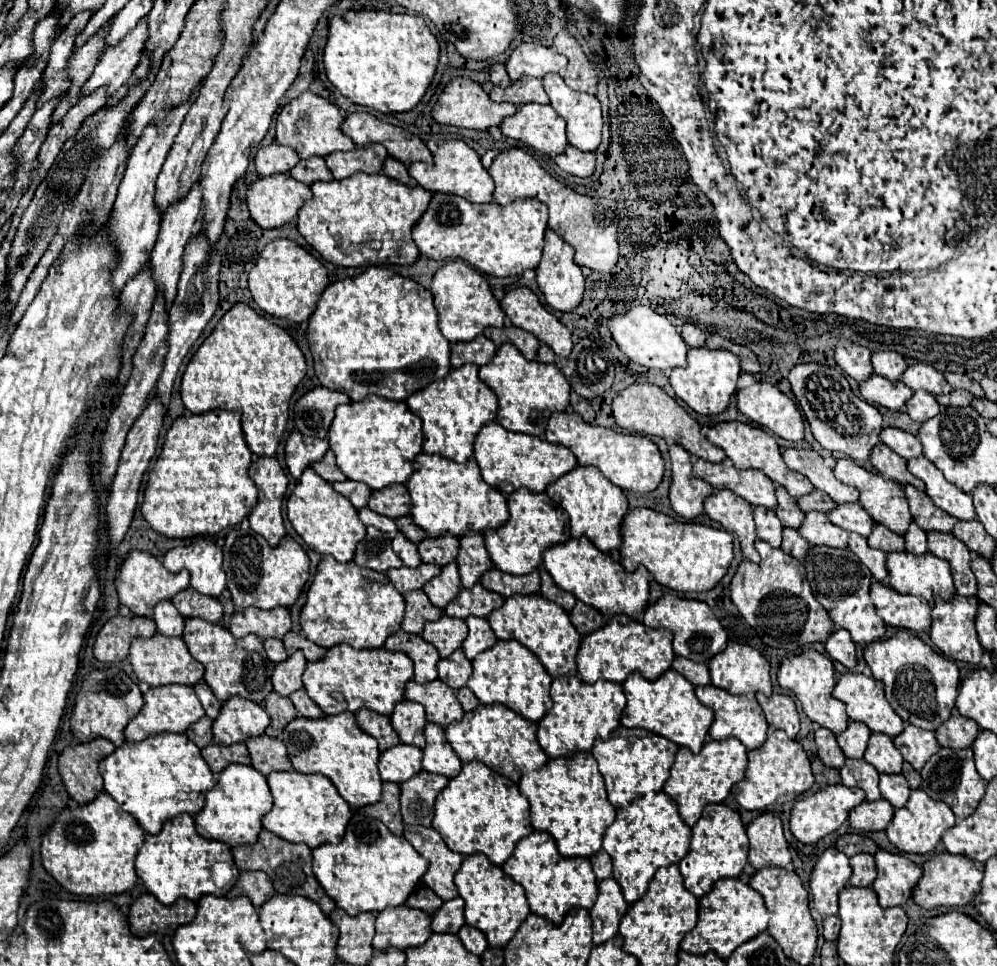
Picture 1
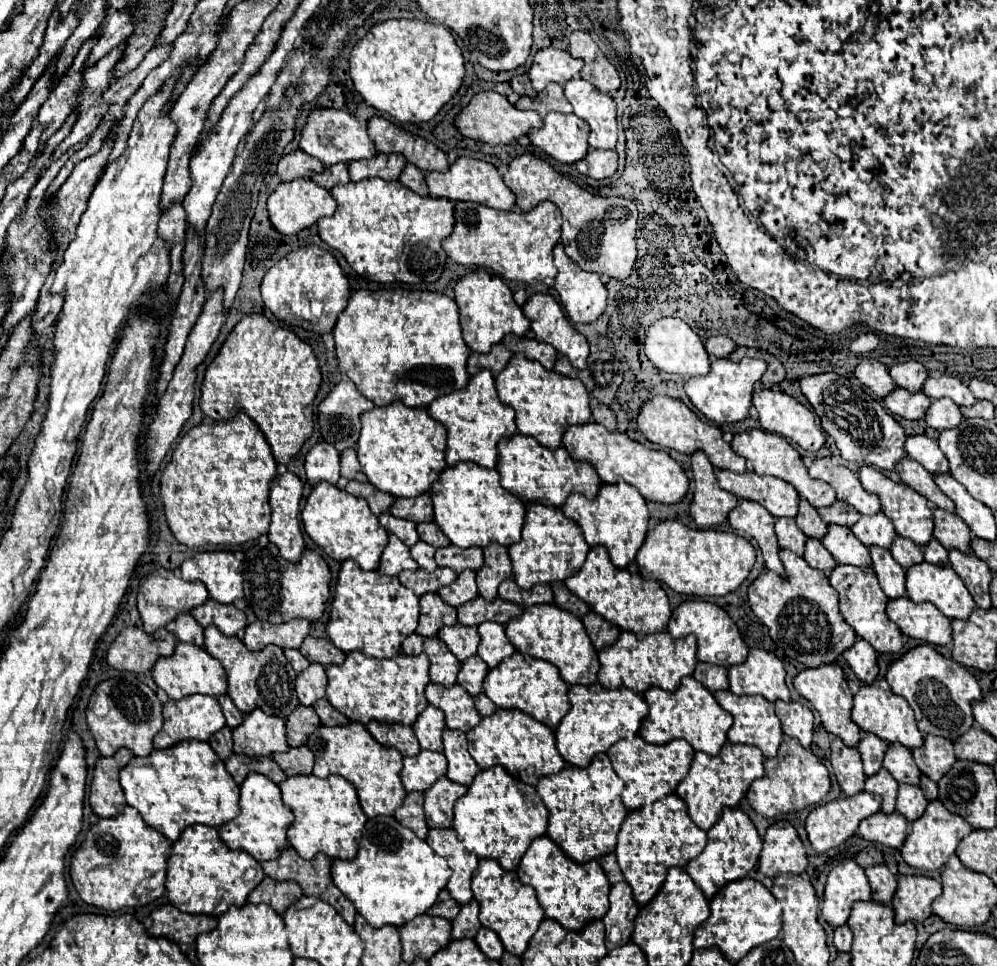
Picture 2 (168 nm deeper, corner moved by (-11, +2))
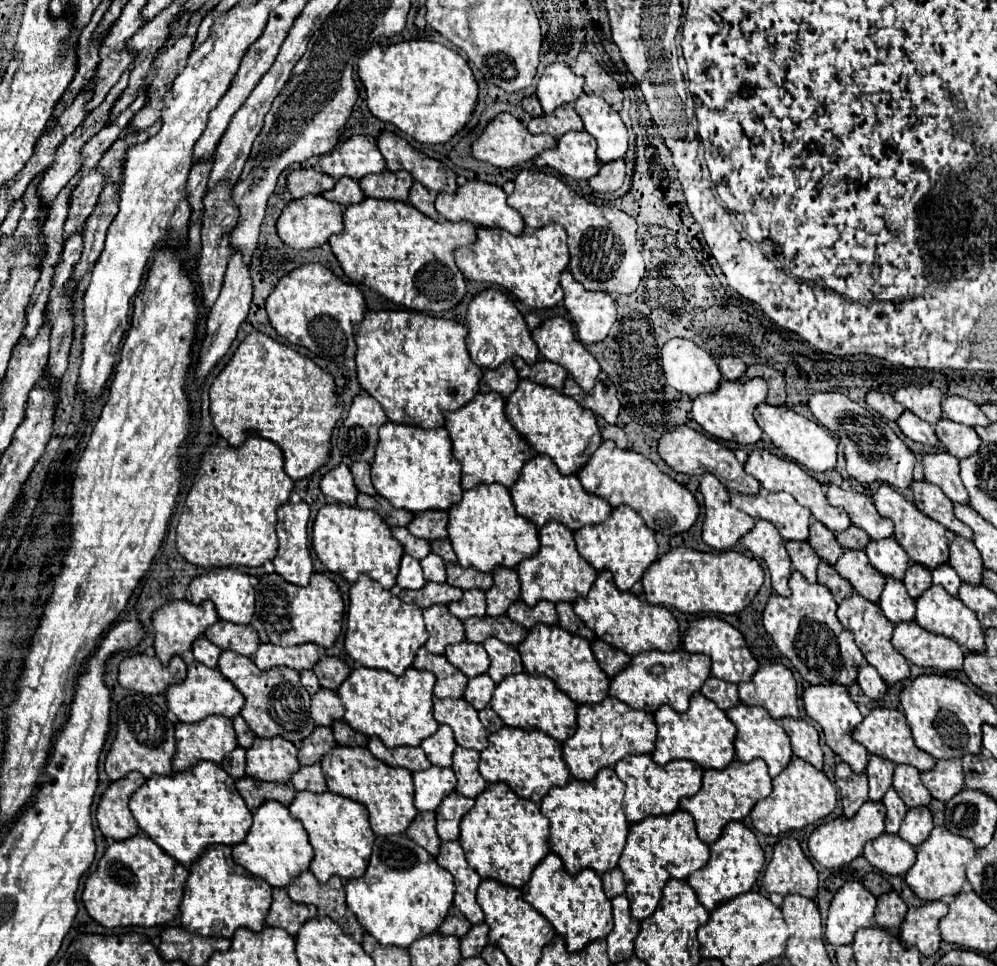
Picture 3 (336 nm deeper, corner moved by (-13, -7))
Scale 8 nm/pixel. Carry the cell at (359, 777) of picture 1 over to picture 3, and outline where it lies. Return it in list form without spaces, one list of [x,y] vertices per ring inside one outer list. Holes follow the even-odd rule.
[[[337,746],[321,760],[321,766],[331,792],[355,800],[369,810],[371,830],[377,836],[403,834],[409,828],[411,820],[415,820],[417,808],[413,804],[413,776],[405,768],[391,768],[371,756],[367,748],[359,746]]]

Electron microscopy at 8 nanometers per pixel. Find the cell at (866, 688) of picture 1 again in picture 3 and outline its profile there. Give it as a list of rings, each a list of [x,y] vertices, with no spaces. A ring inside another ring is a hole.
[[[889,708],[871,710],[865,716],[865,720],[859,724],[859,728],[855,728],[853,740],[863,744],[871,754],[887,758],[887,760],[891,760],[895,764],[915,766],[919,772],[927,772],[927,770],[935,768],[935,758],[927,756],[927,752],[923,752],[923,750],[919,750],[915,746],[913,736],[911,736],[911,728],[909,728],[909,724],[905,720],[905,714],[901,710],[889,710]]]

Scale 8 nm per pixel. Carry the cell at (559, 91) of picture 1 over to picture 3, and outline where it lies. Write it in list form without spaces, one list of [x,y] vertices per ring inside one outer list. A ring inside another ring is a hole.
[[[583,94],[575,102],[575,110],[585,124],[585,132],[597,140],[597,156],[603,164],[625,156],[627,128],[621,116],[603,98]]]

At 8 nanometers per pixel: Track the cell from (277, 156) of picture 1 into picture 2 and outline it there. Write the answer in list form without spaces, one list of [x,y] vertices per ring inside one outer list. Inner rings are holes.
[[[297,149],[295,153],[283,155],[277,163],[277,175],[281,181],[291,181],[297,177],[309,179],[315,173],[321,173],[323,169],[325,167],[317,159],[313,159],[311,155],[305,155],[301,149]]]

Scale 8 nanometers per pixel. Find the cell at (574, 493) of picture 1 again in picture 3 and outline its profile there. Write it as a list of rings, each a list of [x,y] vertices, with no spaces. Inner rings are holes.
[[[615,508],[607,524],[597,524],[591,528],[581,528],[575,532],[577,552],[597,570],[609,570],[621,592],[633,588],[635,582],[643,578],[647,568],[657,560],[657,542],[655,534],[639,520],[639,514],[633,508]]]

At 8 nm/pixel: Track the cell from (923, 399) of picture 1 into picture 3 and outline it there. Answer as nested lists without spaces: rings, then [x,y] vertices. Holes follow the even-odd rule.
[[[939,420],[939,424],[935,424],[935,434],[939,436],[945,450],[961,460],[977,454],[981,448],[981,440],[975,428],[971,426],[955,424],[949,420]]]

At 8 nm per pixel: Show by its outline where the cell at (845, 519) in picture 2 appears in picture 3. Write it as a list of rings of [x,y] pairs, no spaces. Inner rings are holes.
[[[855,526],[847,528],[847,532],[835,534],[835,536],[837,536],[837,542],[847,550],[865,550],[871,540],[861,528],[855,528]]]

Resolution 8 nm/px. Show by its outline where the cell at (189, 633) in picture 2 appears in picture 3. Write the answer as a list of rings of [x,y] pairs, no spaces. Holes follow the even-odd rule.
[[[201,636],[199,640],[195,640],[193,654],[195,654],[195,660],[205,664],[207,668],[217,668],[217,662],[219,662],[219,656],[221,656],[221,648],[211,644],[207,638]]]

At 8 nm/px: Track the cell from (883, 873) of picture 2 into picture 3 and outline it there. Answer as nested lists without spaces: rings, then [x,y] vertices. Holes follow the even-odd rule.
[[[897,892],[879,896],[875,910],[875,922],[879,928],[899,930],[901,922],[905,920],[905,914],[907,914],[907,904],[897,896]]]

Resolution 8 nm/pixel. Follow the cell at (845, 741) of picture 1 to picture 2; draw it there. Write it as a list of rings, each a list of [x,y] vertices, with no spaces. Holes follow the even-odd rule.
[[[867,731],[861,733],[861,741],[857,745],[857,751],[861,753],[865,775],[873,775],[881,769],[887,745],[889,743],[885,743],[883,739],[877,739],[877,735],[873,735],[873,733],[867,733]]]

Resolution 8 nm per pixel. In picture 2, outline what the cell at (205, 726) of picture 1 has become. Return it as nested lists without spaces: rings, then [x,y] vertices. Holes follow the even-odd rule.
[[[225,727],[221,731],[217,731],[217,735],[213,735],[209,739],[209,745],[213,747],[213,751],[221,757],[221,759],[227,759],[231,753],[233,753],[233,747],[231,747],[231,729]]]

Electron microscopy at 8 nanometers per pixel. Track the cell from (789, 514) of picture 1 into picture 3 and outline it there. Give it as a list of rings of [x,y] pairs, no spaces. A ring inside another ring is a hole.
[[[817,520],[811,524],[811,536],[809,536],[809,544],[815,548],[815,552],[831,566],[837,564],[837,560],[843,556],[843,548],[839,546],[839,542],[835,540],[835,534],[827,528],[823,528],[823,524],[819,524]]]

